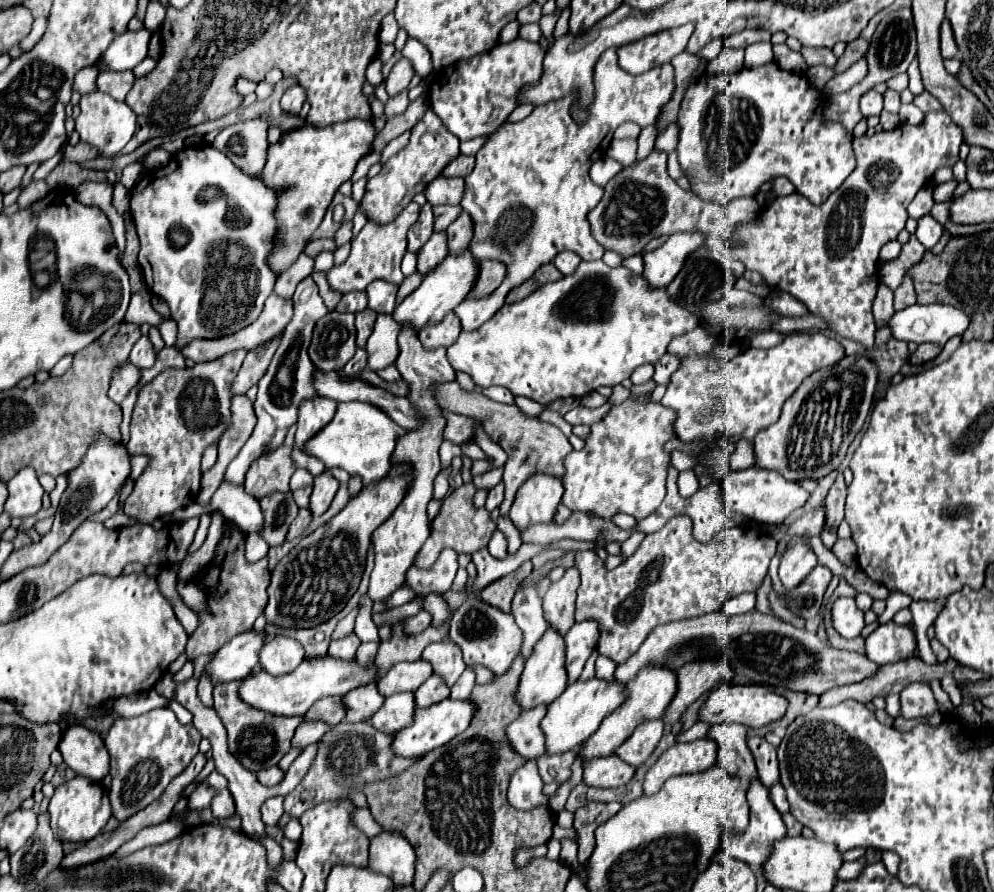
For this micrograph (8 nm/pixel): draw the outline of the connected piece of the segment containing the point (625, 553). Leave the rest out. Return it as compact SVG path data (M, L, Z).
M634 532L622 546L620 546L620 554L622 554L622 562L626 560L626 558L630 558L634 552L636 552L636 548L640 546L640 542L644 540L644 534L642 532Z

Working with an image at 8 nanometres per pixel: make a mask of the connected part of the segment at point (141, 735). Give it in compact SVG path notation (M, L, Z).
M170 708L150 710L134 718L118 718L104 736L104 744L110 752L112 814L118 820L126 820L158 800L170 780L182 774L198 754L200 740L200 732L192 724L180 724Z

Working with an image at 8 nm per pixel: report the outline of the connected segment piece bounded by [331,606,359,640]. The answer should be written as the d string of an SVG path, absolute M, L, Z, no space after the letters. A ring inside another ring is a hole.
M358 606L354 608L346 617L344 617L336 626L334 632L331 635L331 640L341 639L351 632L354 626L355 619L358 613Z

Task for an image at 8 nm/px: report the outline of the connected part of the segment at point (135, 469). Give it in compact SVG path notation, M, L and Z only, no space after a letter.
M132 456L130 460L131 472L129 478L133 481L142 474L144 468L148 465L150 458L148 456Z

